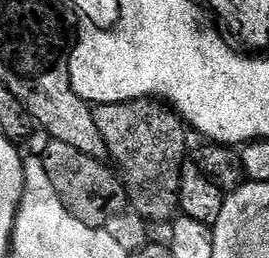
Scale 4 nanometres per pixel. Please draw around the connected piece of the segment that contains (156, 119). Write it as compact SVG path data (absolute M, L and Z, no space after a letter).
M150 98L100 104L92 115L107 149L116 157L115 165L128 192L128 206L149 224L171 223L180 209L180 174L188 150L189 131L184 119L171 106Z

